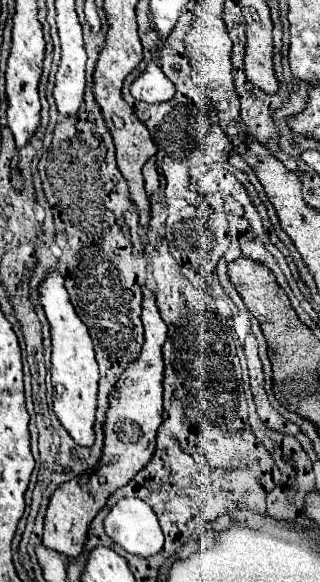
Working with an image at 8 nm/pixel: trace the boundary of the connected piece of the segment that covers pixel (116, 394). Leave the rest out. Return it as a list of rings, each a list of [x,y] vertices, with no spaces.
[[[143,287],[143,311],[141,321],[145,327],[145,343],[139,359],[127,367],[127,371],[119,377],[115,391],[111,393],[107,423],[105,423],[105,447],[103,457],[93,473],[85,477],[85,481],[69,481],[59,487],[47,507],[45,515],[45,535],[43,545],[51,551],[57,551],[65,557],[65,561],[73,561],[83,553],[83,545],[89,535],[89,525],[95,515],[107,505],[111,493],[127,485],[139,471],[147,467],[155,453],[157,431],[163,423],[163,343],[167,335],[167,327],[159,317],[155,307],[155,299]]]

